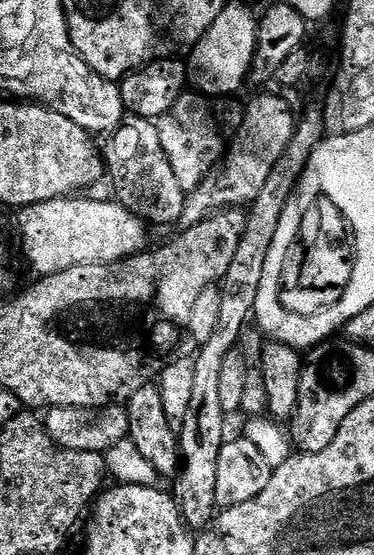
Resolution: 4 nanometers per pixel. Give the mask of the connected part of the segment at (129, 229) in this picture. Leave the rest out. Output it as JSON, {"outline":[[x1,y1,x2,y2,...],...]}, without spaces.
{"outline":[[88,197,51,199,19,212,24,255,32,266,33,276,62,273,82,265,122,263,141,254,149,246,149,228,143,219,127,211,121,203,84,198]]}

